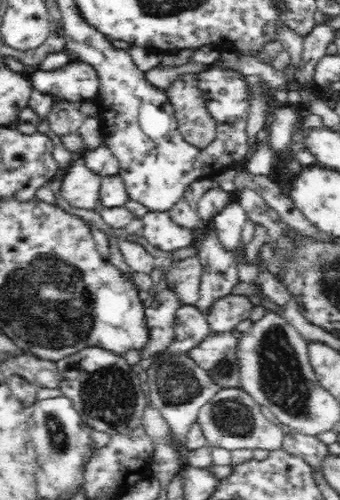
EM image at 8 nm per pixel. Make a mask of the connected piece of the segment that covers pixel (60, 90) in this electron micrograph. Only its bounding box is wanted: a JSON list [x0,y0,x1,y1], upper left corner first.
[31,60,99,104]

